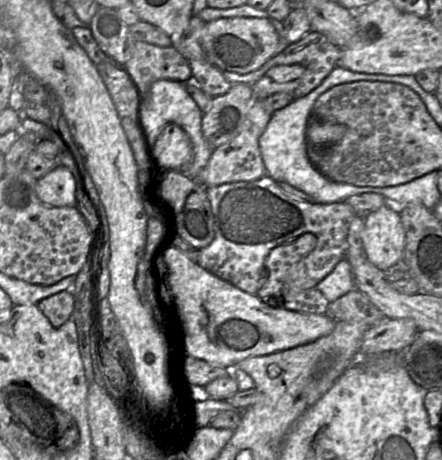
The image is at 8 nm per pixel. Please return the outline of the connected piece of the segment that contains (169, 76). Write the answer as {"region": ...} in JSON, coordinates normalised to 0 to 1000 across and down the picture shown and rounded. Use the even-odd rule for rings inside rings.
{"region":[[[305,89],[296,128],[281,143],[321,215],[357,174],[437,176],[428,133],[391,100],[362,102]]]}

